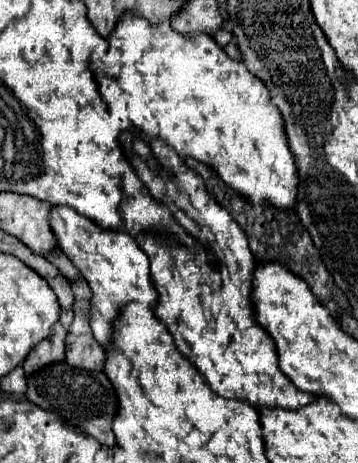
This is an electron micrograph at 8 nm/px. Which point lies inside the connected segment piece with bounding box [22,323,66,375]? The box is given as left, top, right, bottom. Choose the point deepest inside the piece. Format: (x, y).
(52, 349)

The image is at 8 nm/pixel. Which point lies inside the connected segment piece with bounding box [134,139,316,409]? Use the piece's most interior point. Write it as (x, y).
(205, 300)

